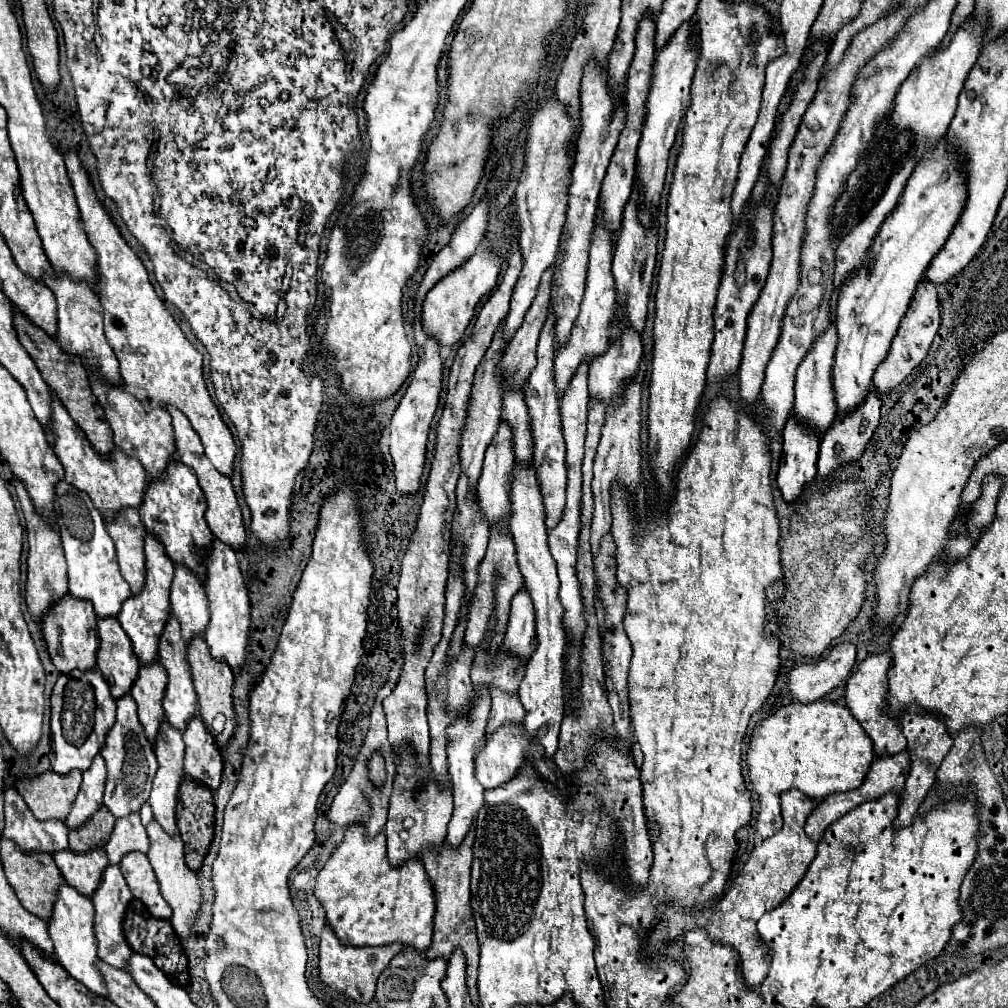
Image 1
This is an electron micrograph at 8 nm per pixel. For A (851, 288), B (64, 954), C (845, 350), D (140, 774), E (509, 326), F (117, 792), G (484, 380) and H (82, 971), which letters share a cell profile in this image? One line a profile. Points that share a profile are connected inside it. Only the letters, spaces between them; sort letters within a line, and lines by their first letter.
A C
B H
D F
E
G

